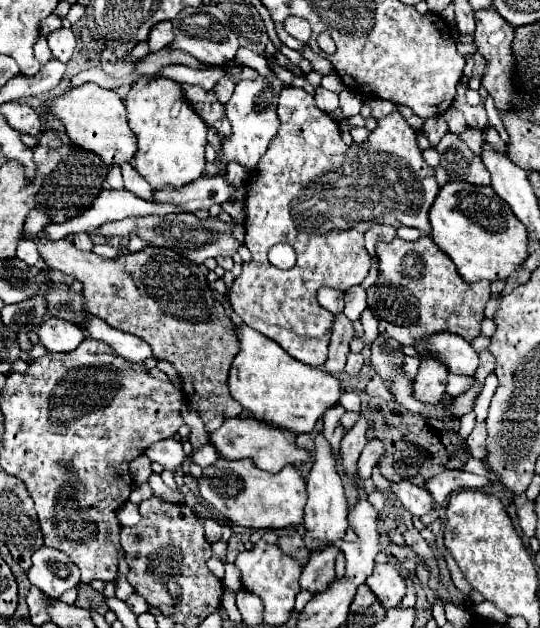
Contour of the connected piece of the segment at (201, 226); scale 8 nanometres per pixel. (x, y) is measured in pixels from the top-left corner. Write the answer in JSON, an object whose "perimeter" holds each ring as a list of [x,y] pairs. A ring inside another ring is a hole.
{"perimeter":[[[181,213],[181,215],[147,215],[147,217],[127,217],[123,221],[107,223],[97,229],[99,235],[129,235],[131,231],[137,231],[149,245],[159,245],[159,247],[171,247],[173,251],[179,251],[193,263],[203,263],[205,259],[213,257],[233,257],[239,249],[239,241],[231,235],[235,227],[235,221],[221,221],[217,217],[207,217],[207,219],[197,219],[193,213]]]}

